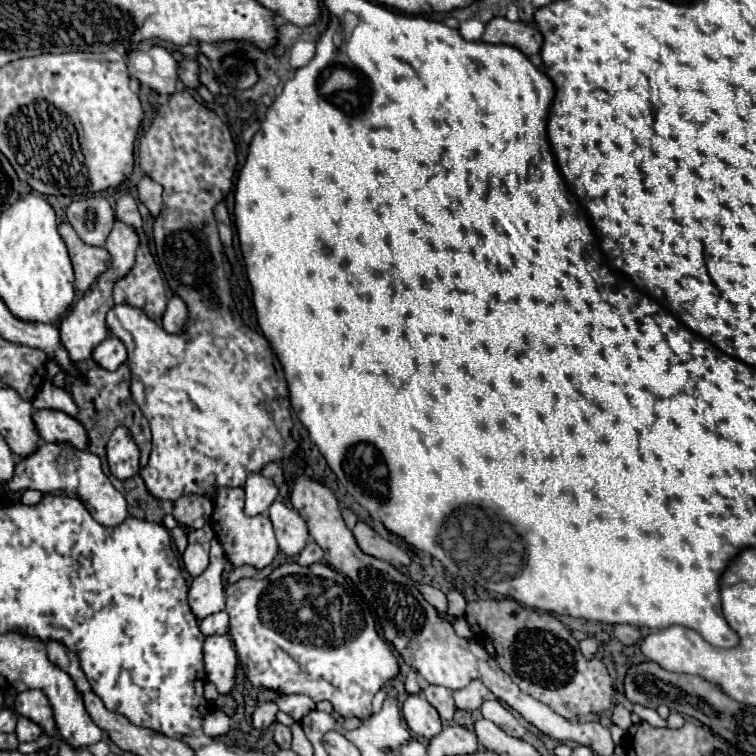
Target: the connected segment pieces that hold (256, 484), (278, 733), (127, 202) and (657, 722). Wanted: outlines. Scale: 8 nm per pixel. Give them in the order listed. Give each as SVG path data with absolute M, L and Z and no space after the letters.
M250 474L244 484L244 490L246 490L244 512L248 516L256 516L256 514L266 512L278 496L278 488L274 486L274 482L262 474Z
M276 722L276 726L274 726L274 740L276 740L276 744L278 744L282 750L290 748L290 744L292 744L290 728L284 726L284 724L278 724L278 722Z
M122 194L116 202L116 218L128 226L132 226L134 230L140 230L142 226L142 218L138 212L138 204L130 194Z
M634 704L632 711L639 715L641 720L648 722L651 726L662 728L667 727L666 720L663 719L655 709Z

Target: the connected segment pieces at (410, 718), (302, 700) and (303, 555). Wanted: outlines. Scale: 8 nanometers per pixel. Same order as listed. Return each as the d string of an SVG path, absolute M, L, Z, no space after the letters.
M412 694L404 700L402 716L410 730L418 736L424 736L426 740L434 738L442 730L442 722L436 708L420 694Z
M284 694L284 696L278 696L276 704L278 704L278 708L280 708L282 712L290 714L296 722L300 722L306 712L310 712L310 710L316 708L316 704L314 704L308 696L298 696L298 694L290 694L290 696Z
M308 542L306 548L304 548L304 550L300 552L300 556L298 556L298 564L302 564L302 566L310 566L310 564L322 562L322 558L324 558L322 548L320 548L318 544L314 544L314 542Z

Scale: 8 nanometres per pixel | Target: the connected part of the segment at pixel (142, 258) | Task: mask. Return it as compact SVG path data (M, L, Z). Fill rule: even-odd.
M140 246L136 254L134 268L116 282L114 286L114 302L128 304L144 310L152 320L160 320L166 310L166 290L160 276L160 270L150 254L148 246Z

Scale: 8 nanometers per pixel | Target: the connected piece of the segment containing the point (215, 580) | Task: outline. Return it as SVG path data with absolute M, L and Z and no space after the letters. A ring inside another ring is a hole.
M218 538L210 544L210 566L190 584L190 608L196 618L206 618L224 610L224 586L222 586L222 570L226 564L226 556Z

